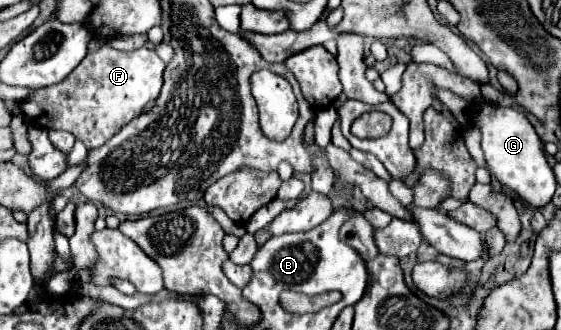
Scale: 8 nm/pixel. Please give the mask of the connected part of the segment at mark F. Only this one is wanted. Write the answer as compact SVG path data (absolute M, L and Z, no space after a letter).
M105 44L99 52L87 54L67 76L67 82L47 86L47 90L35 90L21 102L21 110L35 126L67 130L89 150L99 148L127 122L155 104L163 84L163 70L165 62L151 48L119 52Z

